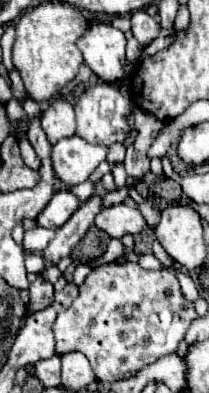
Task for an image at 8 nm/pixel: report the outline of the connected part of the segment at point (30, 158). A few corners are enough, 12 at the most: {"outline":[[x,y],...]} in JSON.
{"outline":[[23,139],[23,161],[31,169],[37,171],[37,155],[33,153],[33,147],[27,139]]}

